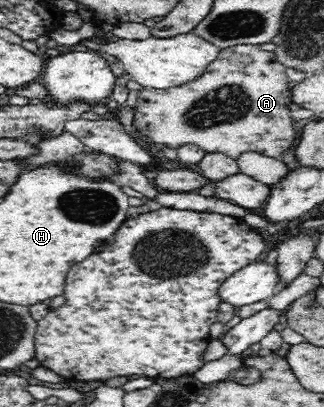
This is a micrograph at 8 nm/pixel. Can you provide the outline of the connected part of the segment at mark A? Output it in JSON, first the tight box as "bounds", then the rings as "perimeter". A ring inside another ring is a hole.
{"bounds":[135,45,295,159],"perimeter":[[[234,45],[221,49],[217,59],[206,66],[205,73],[182,85],[169,89],[143,88],[135,109],[135,127],[139,136],[149,137],[153,143],[177,149],[193,143],[206,153],[224,153],[237,159],[245,152],[256,151],[267,157],[281,158],[281,153],[295,143],[295,129],[289,108],[290,86],[286,67],[277,61],[275,52],[264,51],[259,45]]]}

